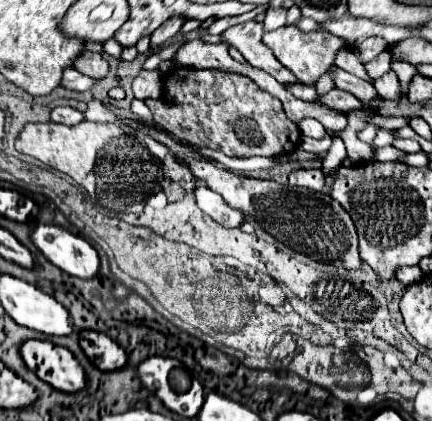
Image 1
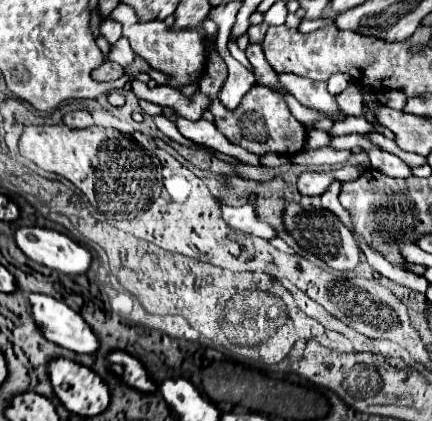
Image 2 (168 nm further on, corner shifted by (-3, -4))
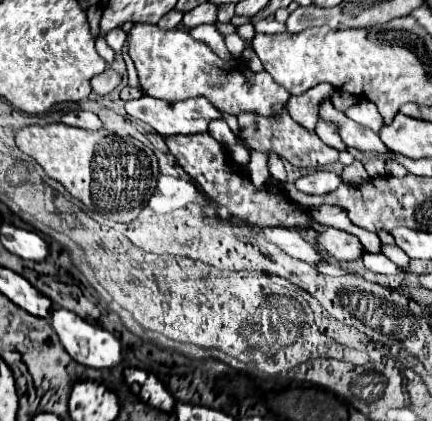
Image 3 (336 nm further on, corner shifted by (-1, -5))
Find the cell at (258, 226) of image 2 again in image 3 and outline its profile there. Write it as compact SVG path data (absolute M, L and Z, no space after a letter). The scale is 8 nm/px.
M276 226L276 228L258 228L258 232L262 232L262 236L268 242L276 244L280 250L284 250L286 254L290 254L298 260L304 260L308 264L316 264L322 260L318 248L314 244L302 240L296 230L286 230L286 228Z

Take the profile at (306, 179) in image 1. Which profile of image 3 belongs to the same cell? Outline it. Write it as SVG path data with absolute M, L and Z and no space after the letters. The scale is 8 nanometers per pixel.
M314 172L296 180L296 188L304 194L326 194L336 190L342 184L342 178L334 172Z

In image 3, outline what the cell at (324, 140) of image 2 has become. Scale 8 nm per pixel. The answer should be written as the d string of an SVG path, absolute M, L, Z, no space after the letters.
M348 147L348 151L363 164L370 178L386 175L385 162L382 162L382 160L366 158L362 152L352 147Z

